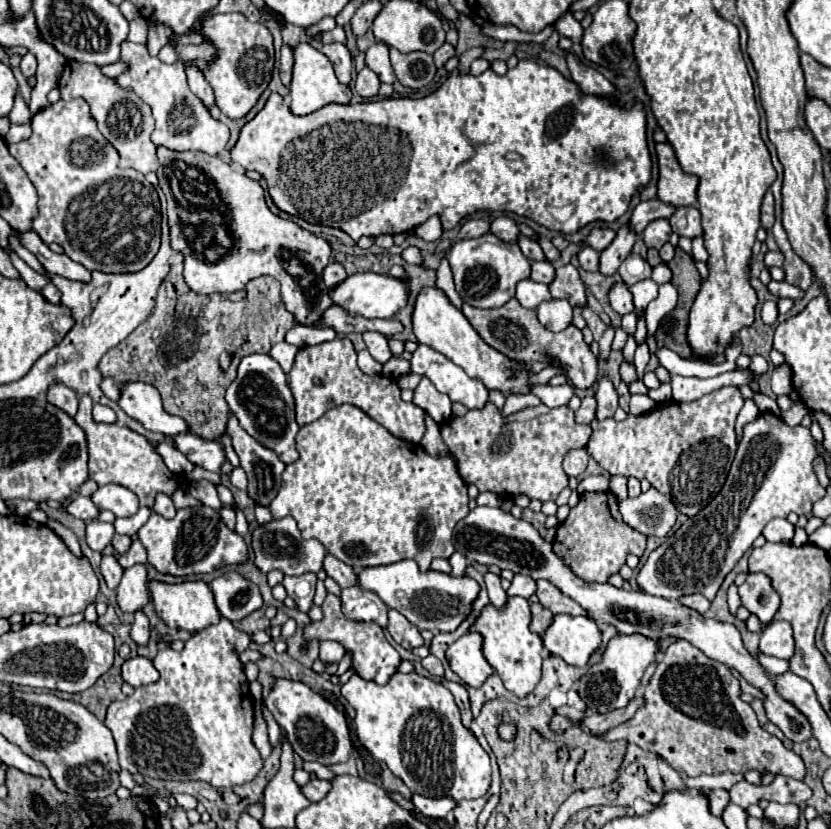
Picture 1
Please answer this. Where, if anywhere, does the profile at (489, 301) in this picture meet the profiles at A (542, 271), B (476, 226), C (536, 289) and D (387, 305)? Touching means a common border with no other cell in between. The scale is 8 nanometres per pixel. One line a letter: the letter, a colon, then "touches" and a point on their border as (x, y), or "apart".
A: touches (530, 269)
B: touches (473, 237)
C: touches (517, 284)
D: apart

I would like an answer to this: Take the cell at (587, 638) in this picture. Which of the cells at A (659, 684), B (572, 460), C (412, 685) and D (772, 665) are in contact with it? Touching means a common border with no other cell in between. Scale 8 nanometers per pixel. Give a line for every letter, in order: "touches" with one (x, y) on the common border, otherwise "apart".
A: apart
B: apart
C: apart
D: apart

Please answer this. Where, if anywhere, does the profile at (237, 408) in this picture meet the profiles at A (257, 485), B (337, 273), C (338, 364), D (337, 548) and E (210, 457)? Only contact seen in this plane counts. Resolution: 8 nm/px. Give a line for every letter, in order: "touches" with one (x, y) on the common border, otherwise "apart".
A: touches (258, 439)
B: apart
C: touches (292, 401)
D: touches (295, 448)
E: apart

